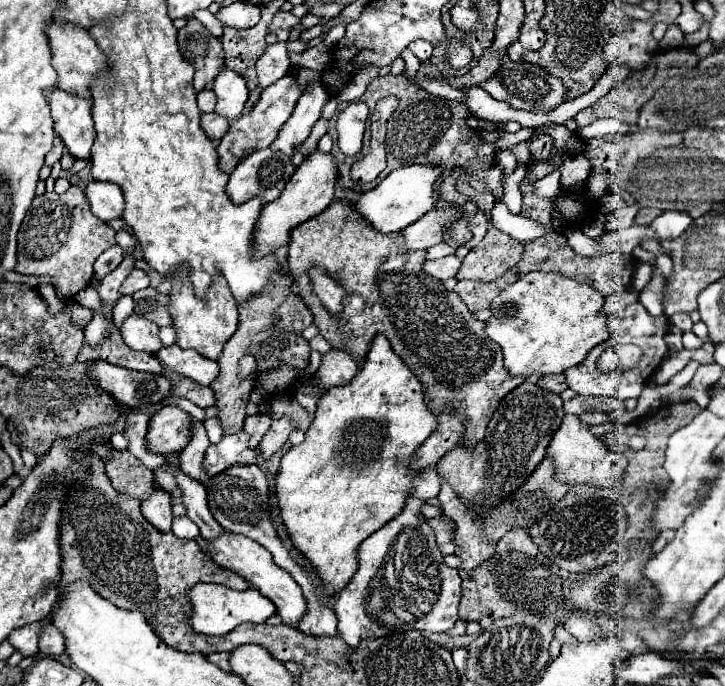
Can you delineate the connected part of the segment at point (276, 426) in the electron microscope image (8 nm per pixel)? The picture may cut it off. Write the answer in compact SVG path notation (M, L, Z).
M279 418L279 420L273 420L271 422L271 428L265 432L259 448L261 448L261 454L263 458L271 458L289 438L289 434L295 430L295 424L289 422L287 418Z

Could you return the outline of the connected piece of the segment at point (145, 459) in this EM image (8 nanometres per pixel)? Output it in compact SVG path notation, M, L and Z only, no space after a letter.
M127 408L125 412L125 438L129 442L129 452L139 458L147 468L151 470L159 470L159 466L165 466L167 460L163 456L157 456L157 454L151 454L145 446L145 434L147 434L147 422L149 422L149 416L145 412L139 412L135 408Z

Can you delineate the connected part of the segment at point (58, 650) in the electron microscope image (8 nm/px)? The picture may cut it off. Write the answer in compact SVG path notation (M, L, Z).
M45 624L39 634L39 652L45 656L59 656L65 654L65 638L63 634L53 626Z

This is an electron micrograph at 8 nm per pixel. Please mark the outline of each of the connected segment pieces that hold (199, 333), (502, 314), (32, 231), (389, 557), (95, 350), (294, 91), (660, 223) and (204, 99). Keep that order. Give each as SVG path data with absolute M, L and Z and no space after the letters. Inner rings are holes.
M171 274L163 276L163 280L169 280L173 284L169 292L169 302L171 302L171 318L173 318L171 326L177 332L175 344L179 348L193 348L209 360L217 360L221 356L223 344L237 330L237 302L227 282L223 282L223 278L215 278L211 288L207 288L205 298L201 300L195 298L195 292L191 290L191 282L179 282L179 278L171 278Z
M557 272L525 274L491 300L489 310L493 316L485 322L485 332L501 346L505 368L511 376L525 376L531 382L577 366L593 346L607 338L603 296Z
M73 184L65 194L57 196L55 192L45 192L37 196L27 210L27 216L19 230L19 248L17 248L17 266L15 270L21 274L45 274L53 278L53 288L61 298L73 298L73 294L81 292L89 286L93 278L93 262L101 252L115 244L115 230L109 228L105 222L99 222L95 214L89 210L89 202L81 186Z
M407 498L399 516L359 544L357 572L339 592L333 606L339 618L339 638L353 650L361 640L381 638L393 632L419 630L423 634L447 632L457 620L461 578L443 562L435 534L421 516L419 498ZM397 558L397 566L395 566Z
M111 318L111 338L107 338L107 342L99 342L99 346L87 346L87 342L85 342L83 348L79 350L77 362L87 364L93 358L101 358L109 364L115 364L115 366L121 366L127 370L137 370L137 372L149 372L149 374L165 372L163 364L157 360L155 354L135 352L123 342L123 338L119 336L119 330L113 324L113 318Z
M283 76L281 80L277 80L275 84L271 84L269 88L263 90L259 104L255 106L255 110L251 110L249 114L239 116L237 120L231 122L231 128L227 130L227 134L221 138L219 146L217 146L217 154L219 154L219 170L223 170L225 174L231 174L235 170L235 166L247 156L253 154L255 150L261 148L269 148L273 144L273 140L277 138L281 126L287 122L287 118L291 116L297 100L299 100L301 92L299 86L295 82L293 76Z
M663 212L651 222L651 228L657 232L659 240L675 240L689 228L691 222L693 218L687 212Z
M203 90L197 94L197 104L201 112L213 112L215 110L215 92L213 90Z

